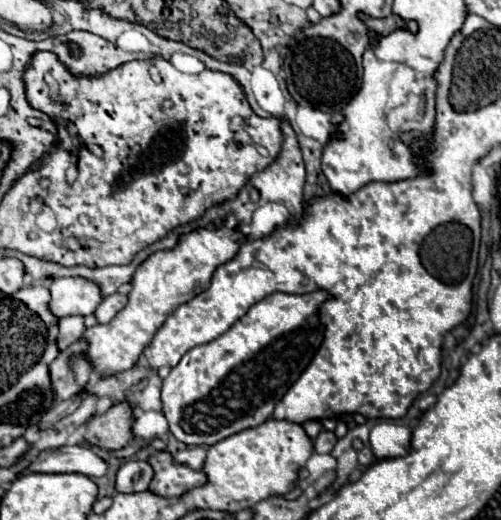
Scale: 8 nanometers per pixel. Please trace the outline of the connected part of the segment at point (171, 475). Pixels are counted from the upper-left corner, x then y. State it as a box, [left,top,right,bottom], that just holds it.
[146,451,208,497]

